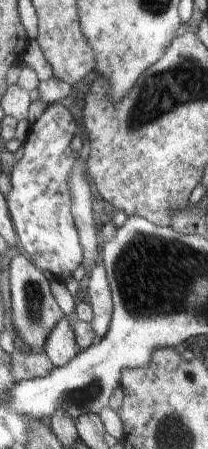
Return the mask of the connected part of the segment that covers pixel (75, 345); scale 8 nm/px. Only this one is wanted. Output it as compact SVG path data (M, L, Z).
M67 317L57 325L52 336L48 340L46 353L53 359L57 367L66 367L82 353L76 330Z

